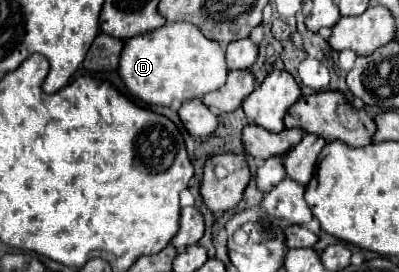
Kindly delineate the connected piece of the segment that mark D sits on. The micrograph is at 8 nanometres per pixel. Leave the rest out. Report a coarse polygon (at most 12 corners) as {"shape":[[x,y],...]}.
{"shape":[[190,22],[126,40],[120,76],[150,106],[218,90],[226,50]]}

